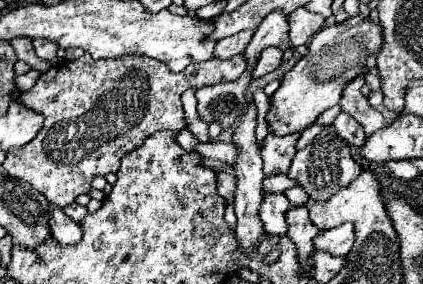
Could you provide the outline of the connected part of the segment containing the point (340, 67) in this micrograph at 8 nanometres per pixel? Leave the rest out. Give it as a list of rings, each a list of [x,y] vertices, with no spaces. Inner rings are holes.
[[[362,16],[320,30],[312,38],[308,54],[284,74],[280,88],[272,94],[270,110],[266,112],[268,130],[276,136],[288,136],[312,126],[324,110],[340,102],[344,86],[366,70],[366,58],[372,52],[378,52],[380,44],[382,28]]]

